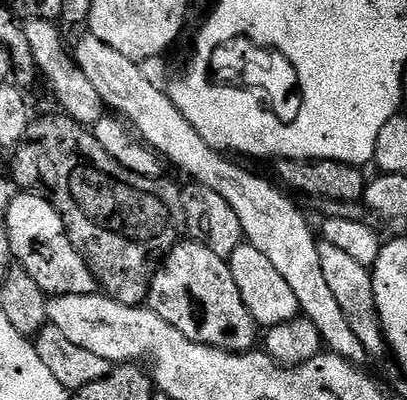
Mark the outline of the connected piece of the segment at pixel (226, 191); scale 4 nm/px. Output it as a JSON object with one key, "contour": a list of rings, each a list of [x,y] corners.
{"contour":[[[84,35],[79,41],[79,47],[76,50],[74,49],[73,56],[75,64],[83,72],[85,79],[89,79],[89,83],[93,83],[97,95],[101,95],[103,104],[108,110],[116,109],[116,111],[111,111],[118,114],[124,122],[129,123],[130,128],[146,144],[150,145],[160,158],[166,159],[168,162],[171,160],[181,172],[188,173],[191,176],[188,178],[192,182],[217,191],[217,195],[221,195],[221,199],[225,199],[225,203],[229,203],[229,207],[233,207],[233,211],[237,211],[237,219],[241,219],[246,244],[257,247],[257,251],[261,251],[261,255],[267,256],[269,263],[273,263],[273,267],[277,267],[279,274],[285,278],[285,283],[289,283],[293,295],[297,295],[297,303],[302,316],[317,327],[324,346],[330,352],[336,353],[338,357],[350,361],[352,365],[362,366],[368,360],[365,347],[361,347],[357,335],[353,335],[353,331],[349,331],[349,319],[345,319],[345,311],[341,311],[337,299],[333,299],[333,291],[329,291],[329,283],[325,283],[325,275],[321,275],[319,241],[317,237],[311,234],[311,229],[307,226],[302,211],[286,197],[288,194],[278,184],[275,184],[276,186],[270,185],[265,178],[258,177],[257,174],[250,173],[249,170],[242,169],[241,166],[234,165],[231,161],[226,161],[223,158],[226,156],[220,150],[216,149],[214,145],[205,143],[205,139],[201,139],[201,135],[197,135],[197,131],[189,123],[189,119],[185,119],[185,115],[181,115],[181,111],[177,111],[177,107],[171,102],[166,92],[162,88],[158,89],[139,70],[142,68],[136,62],[131,61],[125,55],[121,55],[121,51],[113,51],[113,47],[109,47],[109,43],[105,43],[100,37]]]}

